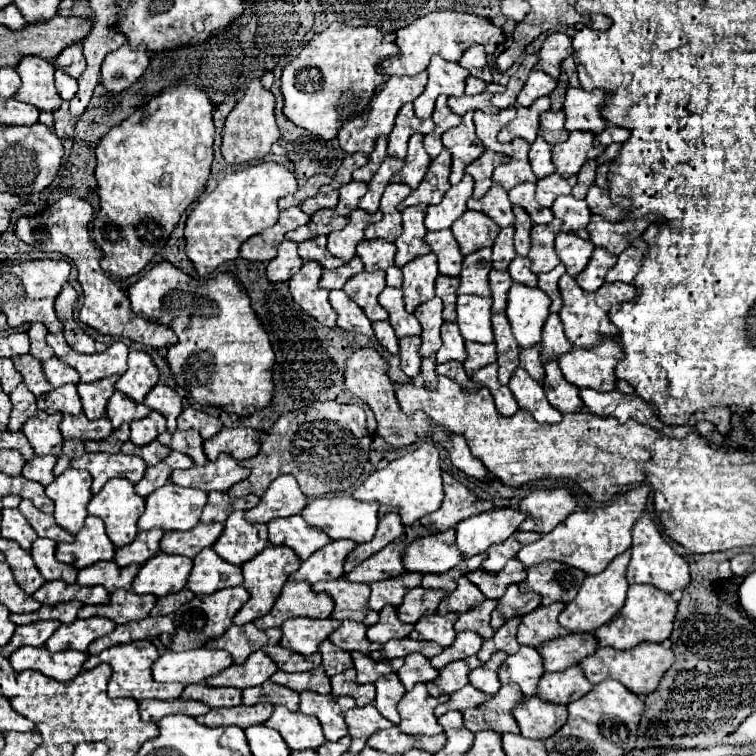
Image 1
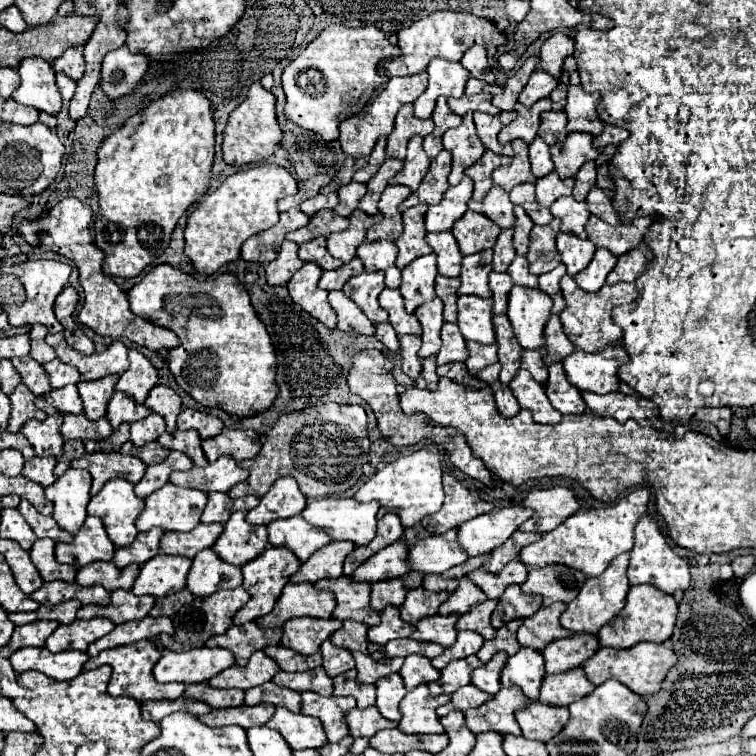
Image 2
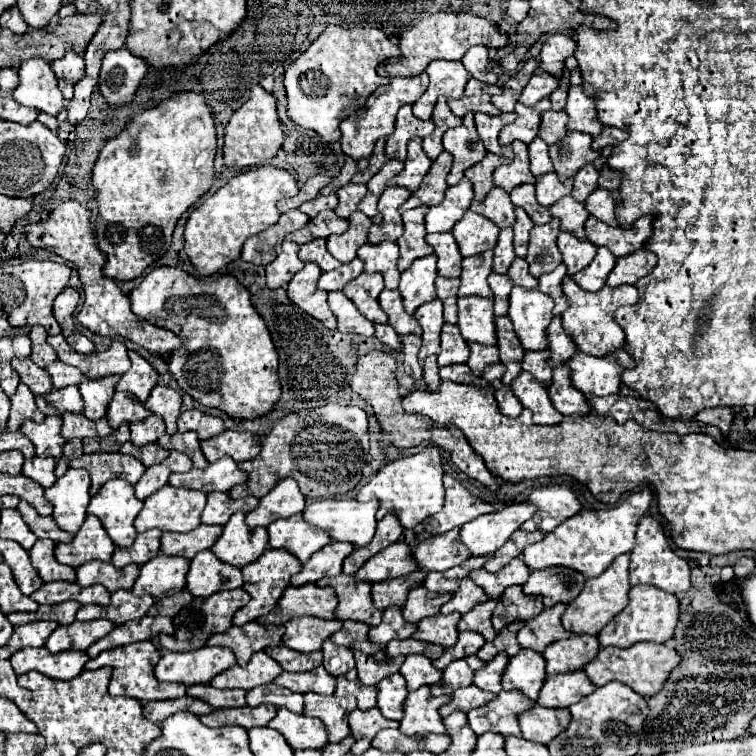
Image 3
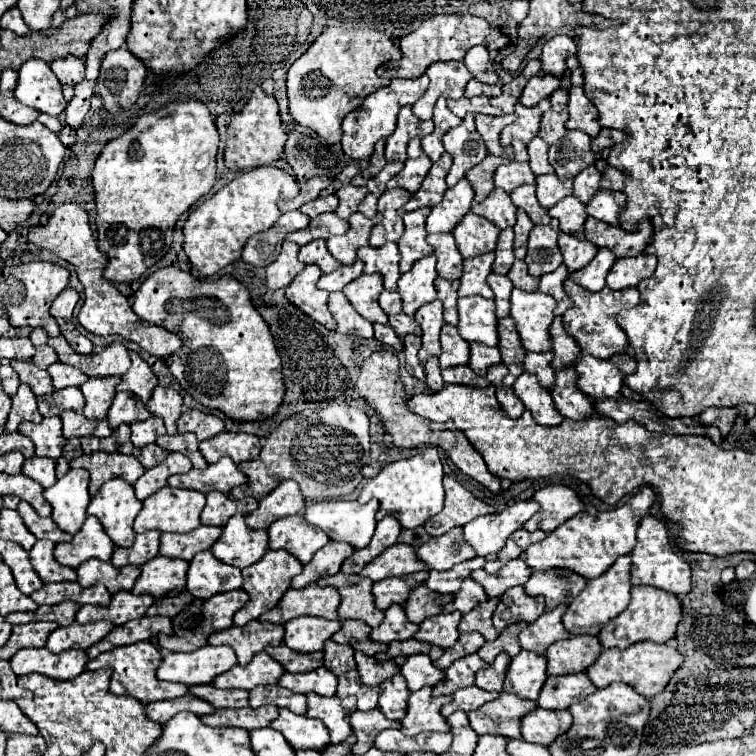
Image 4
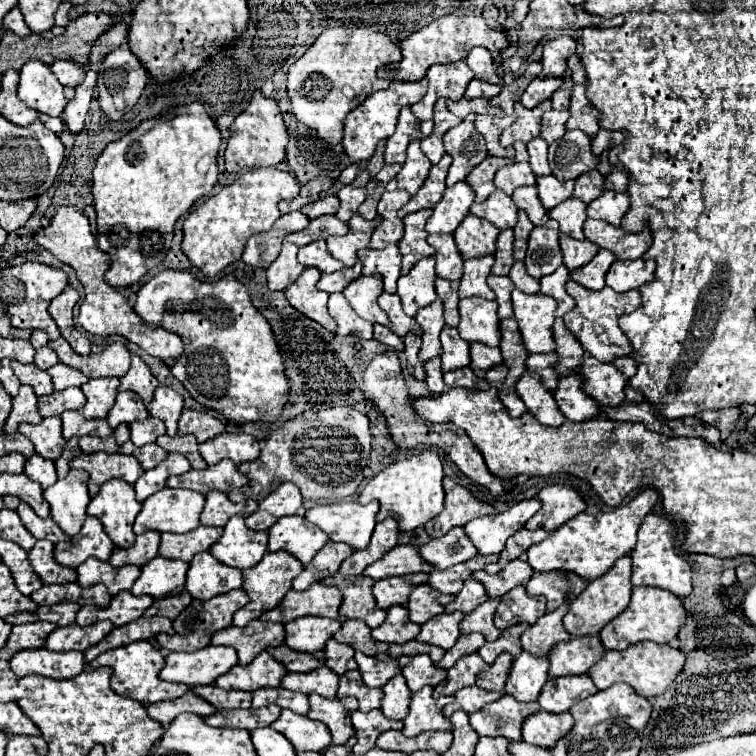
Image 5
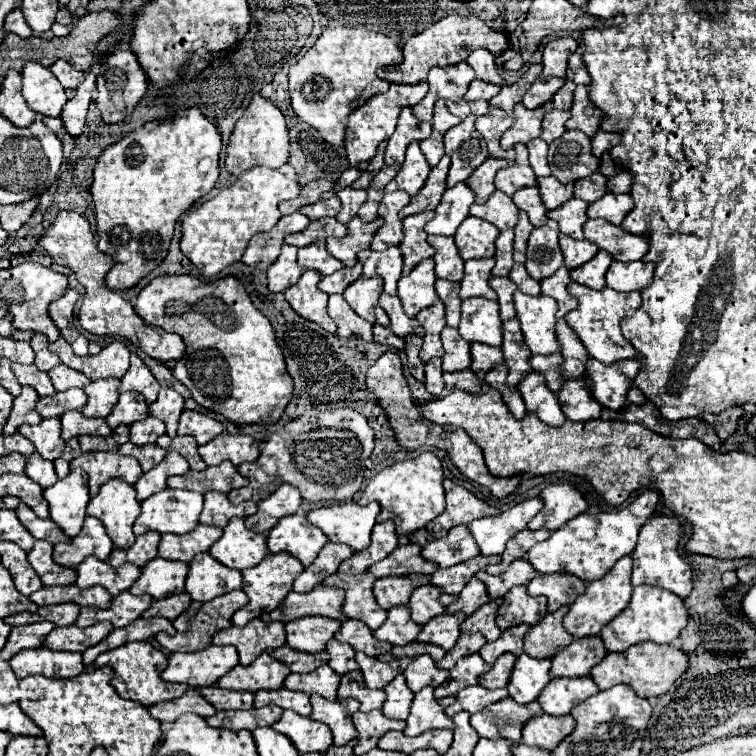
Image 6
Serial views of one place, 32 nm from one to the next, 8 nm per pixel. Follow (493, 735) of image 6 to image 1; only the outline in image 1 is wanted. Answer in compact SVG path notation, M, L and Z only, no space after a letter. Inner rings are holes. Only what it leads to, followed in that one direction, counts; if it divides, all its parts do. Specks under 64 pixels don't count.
M516 684L502 686L498 694L494 694L488 702L464 710L462 712L464 724L474 734L480 730L494 730L498 734L506 734L506 732L518 734L520 730L512 716L512 708L516 708L520 700L524 700L524 694L520 692L520 688L516 688Z

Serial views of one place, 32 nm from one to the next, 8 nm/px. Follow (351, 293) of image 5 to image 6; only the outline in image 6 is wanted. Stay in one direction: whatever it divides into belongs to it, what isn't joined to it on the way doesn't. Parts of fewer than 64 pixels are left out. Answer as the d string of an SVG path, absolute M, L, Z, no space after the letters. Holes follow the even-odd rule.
M360 278L352 286L344 290L346 302L370 324L388 326L388 314L380 308L378 298L382 294L382 280L380 278Z

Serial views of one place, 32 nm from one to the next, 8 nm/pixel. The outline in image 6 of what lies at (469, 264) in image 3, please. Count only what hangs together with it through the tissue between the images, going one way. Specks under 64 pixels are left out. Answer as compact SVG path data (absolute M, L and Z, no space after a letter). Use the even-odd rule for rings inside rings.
M480 258L480 260L466 260L466 274L460 282L460 298L474 298L482 296L488 300L498 300L496 292L488 286L490 272L494 268L494 258Z

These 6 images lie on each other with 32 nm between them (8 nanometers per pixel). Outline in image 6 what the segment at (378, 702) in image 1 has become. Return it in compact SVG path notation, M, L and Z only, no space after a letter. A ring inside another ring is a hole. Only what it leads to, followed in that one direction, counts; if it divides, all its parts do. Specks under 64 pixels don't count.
M398 674L386 688L386 696L388 700L384 702L384 716L388 718L396 718L396 720L406 720L408 712L410 712L410 704L414 700L414 692L406 686L406 678L402 674Z

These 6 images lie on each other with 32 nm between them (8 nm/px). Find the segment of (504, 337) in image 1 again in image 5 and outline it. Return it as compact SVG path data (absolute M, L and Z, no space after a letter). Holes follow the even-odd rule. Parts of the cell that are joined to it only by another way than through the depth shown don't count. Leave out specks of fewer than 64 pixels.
M508 318L502 320L500 324L502 330L502 342L500 342L500 350L504 356L504 364L508 366L508 376L506 376L506 386L512 388L516 384L516 380L520 376L524 376L526 368L526 358L528 358L528 350L524 348L524 342L520 340L520 330L516 328L516 320Z

